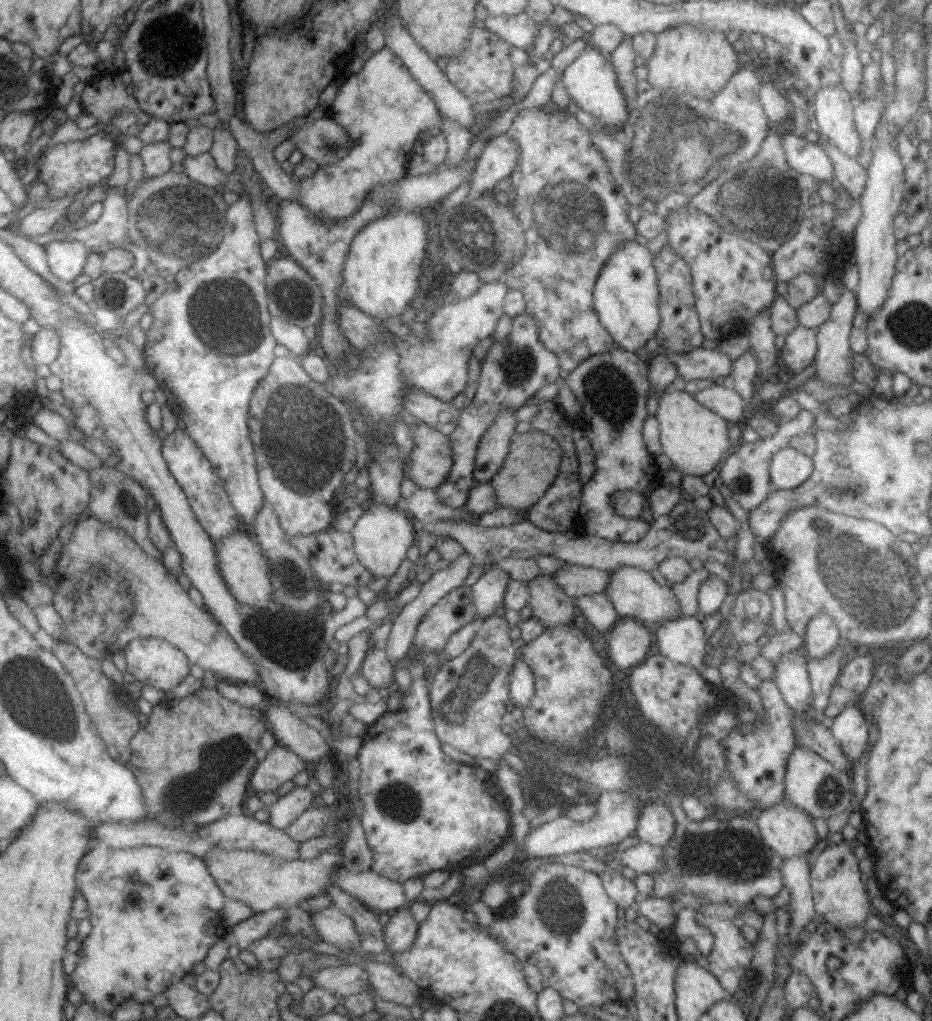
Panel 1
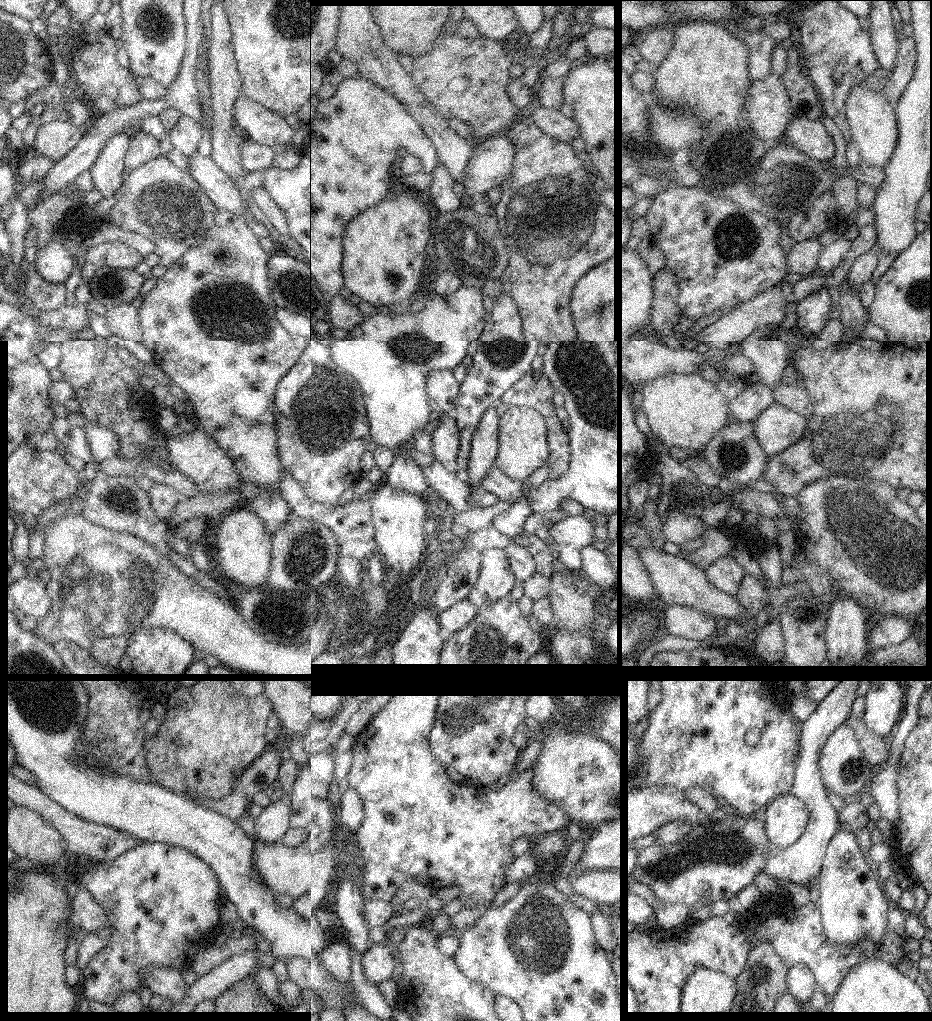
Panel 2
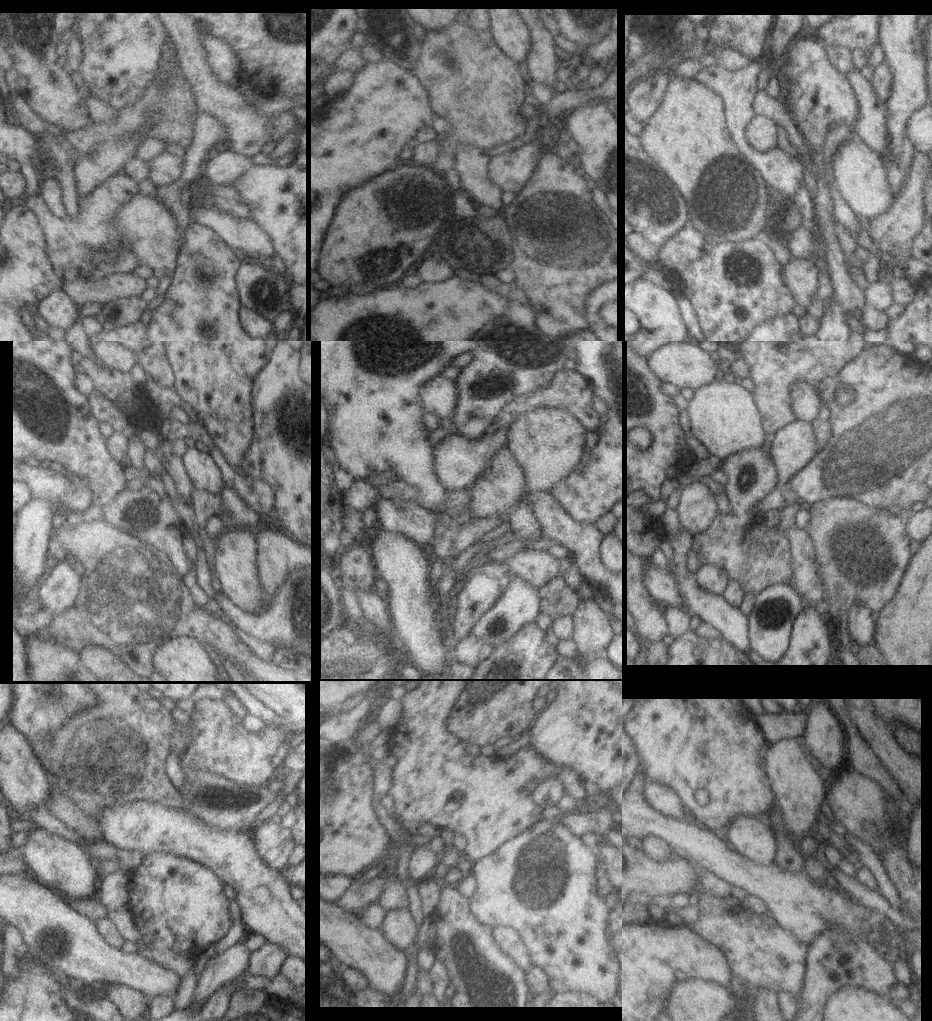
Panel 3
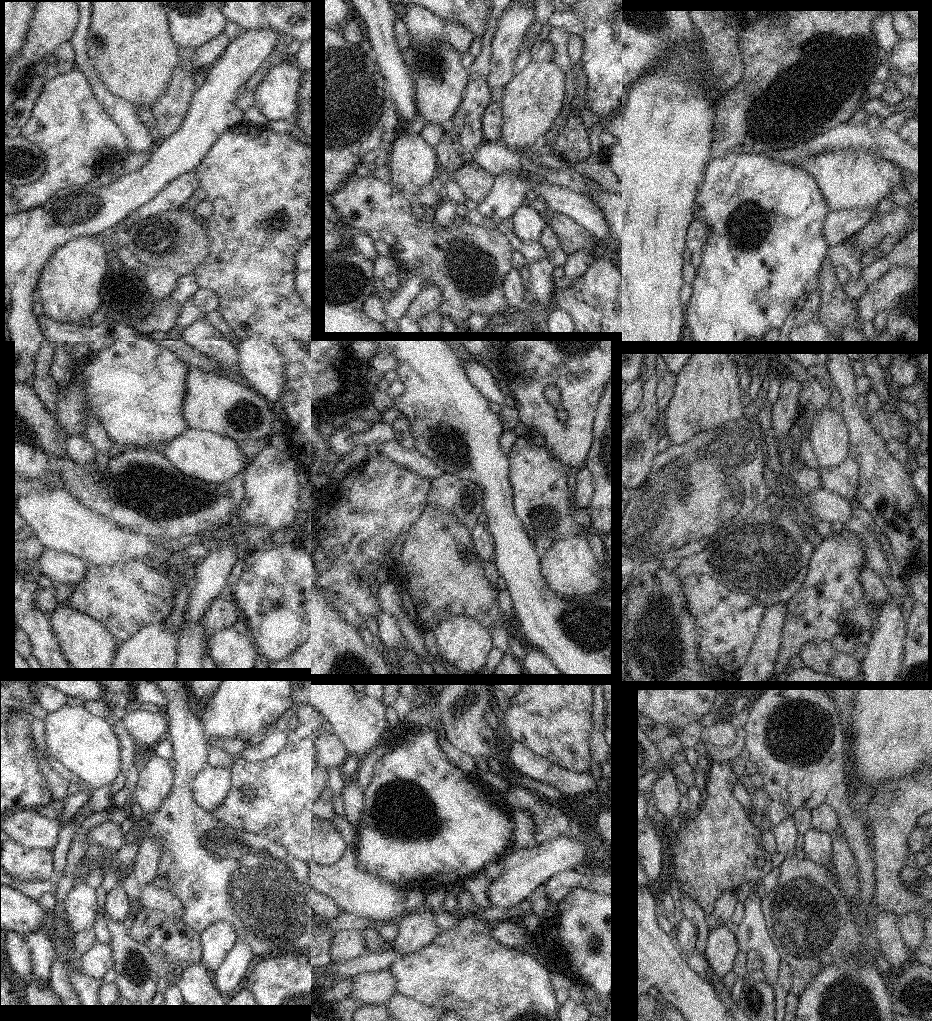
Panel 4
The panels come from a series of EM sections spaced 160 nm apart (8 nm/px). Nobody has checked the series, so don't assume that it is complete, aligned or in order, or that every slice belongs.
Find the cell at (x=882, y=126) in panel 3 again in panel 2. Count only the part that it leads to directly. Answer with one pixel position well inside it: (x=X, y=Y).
(x=882, y=40)

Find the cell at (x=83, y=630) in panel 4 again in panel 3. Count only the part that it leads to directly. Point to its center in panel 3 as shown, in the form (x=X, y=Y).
(x=696, y=1005)

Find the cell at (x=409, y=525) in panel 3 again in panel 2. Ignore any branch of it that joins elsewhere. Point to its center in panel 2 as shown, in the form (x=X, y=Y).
(x=404, y=473)

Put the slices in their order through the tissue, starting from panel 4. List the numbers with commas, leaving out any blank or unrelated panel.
4, 1, 2, 3

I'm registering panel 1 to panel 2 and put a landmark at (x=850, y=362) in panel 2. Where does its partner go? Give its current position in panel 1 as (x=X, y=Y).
(x=846, y=407)

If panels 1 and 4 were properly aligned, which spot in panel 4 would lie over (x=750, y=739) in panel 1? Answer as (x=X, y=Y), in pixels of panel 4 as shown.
(x=136, y=370)

